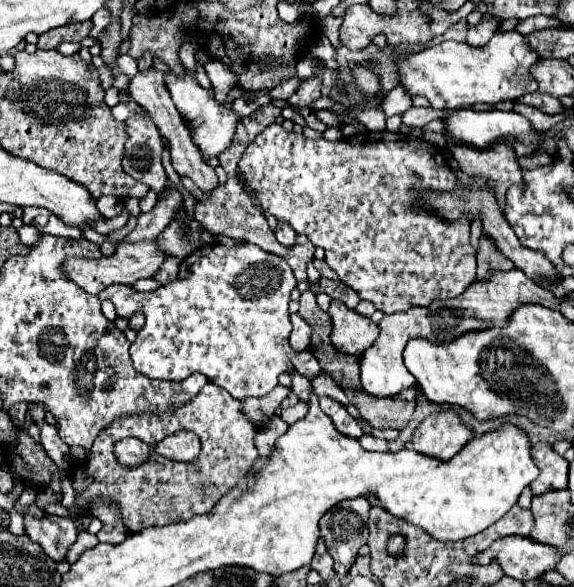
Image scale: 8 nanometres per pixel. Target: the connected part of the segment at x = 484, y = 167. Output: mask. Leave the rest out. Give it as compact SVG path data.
M509 142L493 144L491 148L485 148L479 152L479 148L467 148L467 146L455 146L453 158L459 162L461 170L467 174L481 174L487 180L493 182L493 194L503 210L505 204L505 192L513 184L523 184L523 170L517 162L517 154Z

